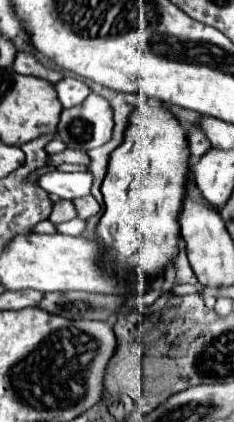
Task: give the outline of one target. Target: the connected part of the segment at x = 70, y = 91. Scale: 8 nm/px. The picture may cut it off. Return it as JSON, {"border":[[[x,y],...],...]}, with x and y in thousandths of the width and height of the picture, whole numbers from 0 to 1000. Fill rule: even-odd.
{"border":[[[278,180],[261,194],[235,199],[235,213],[269,256],[312,256],[389,223],[389,209],[321,180]]]}

